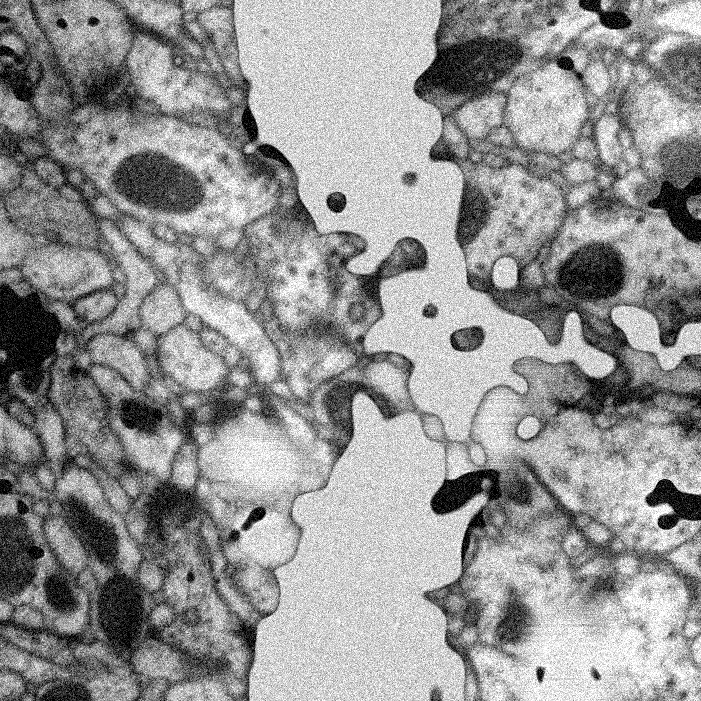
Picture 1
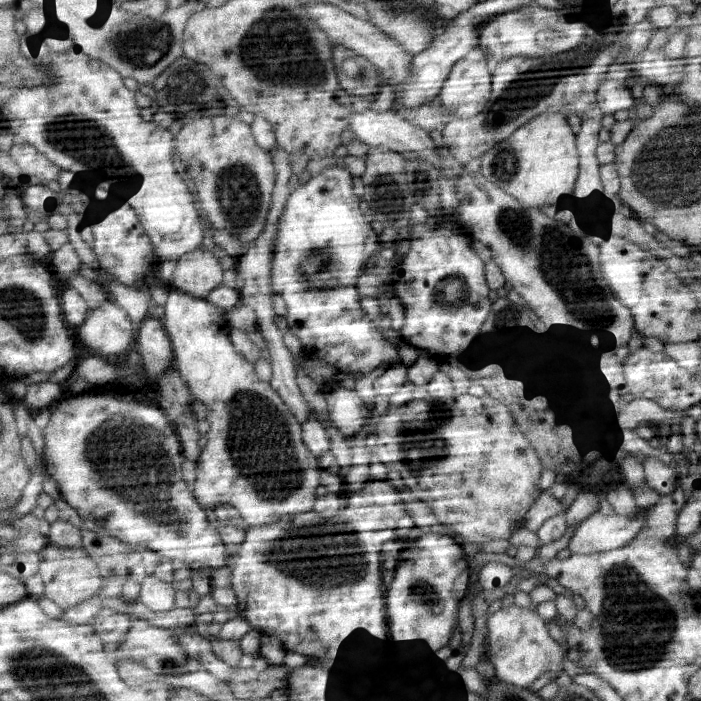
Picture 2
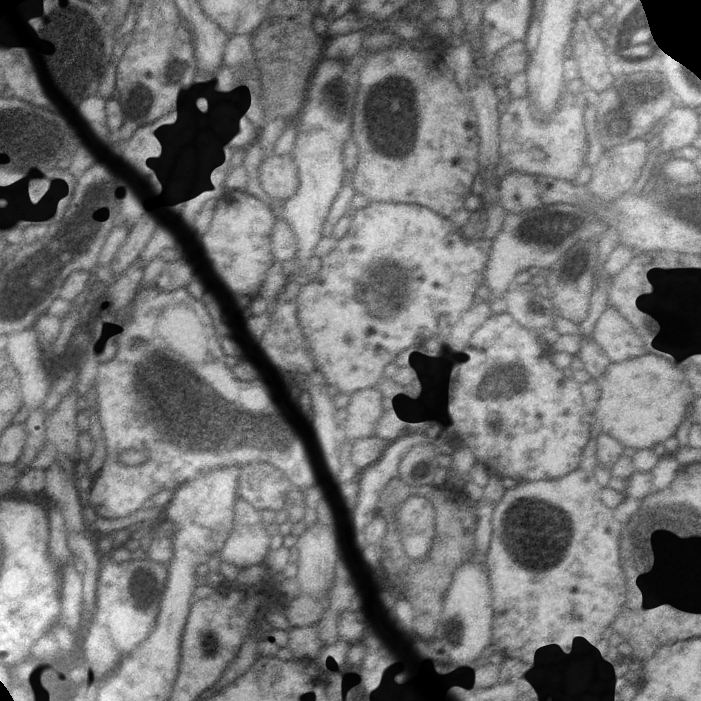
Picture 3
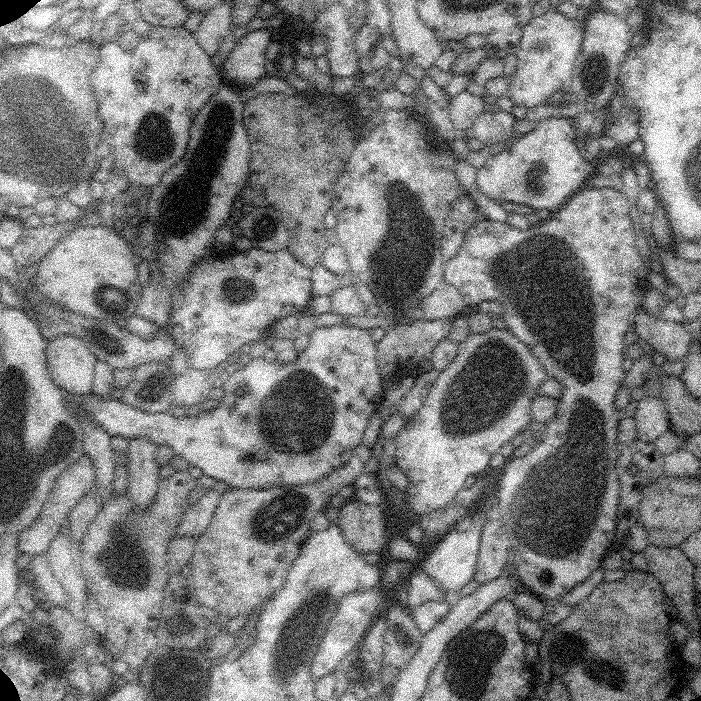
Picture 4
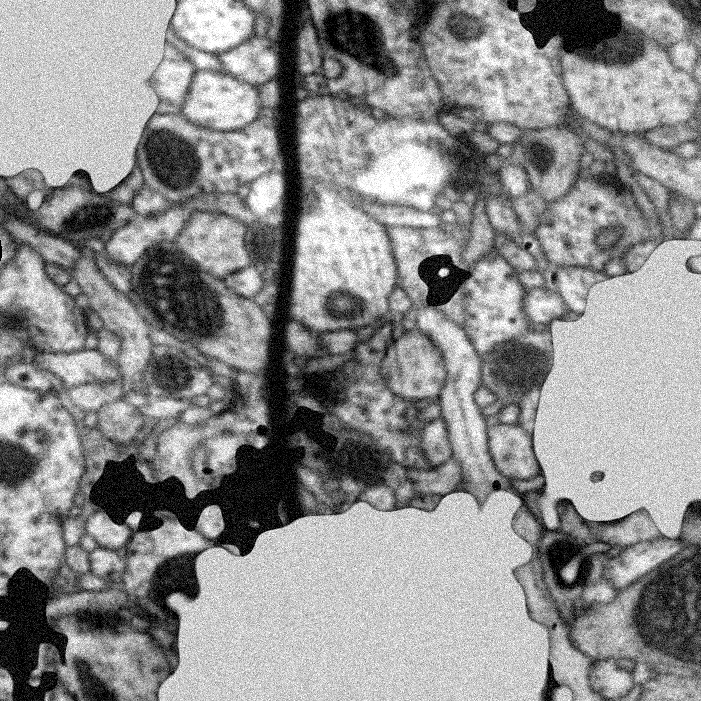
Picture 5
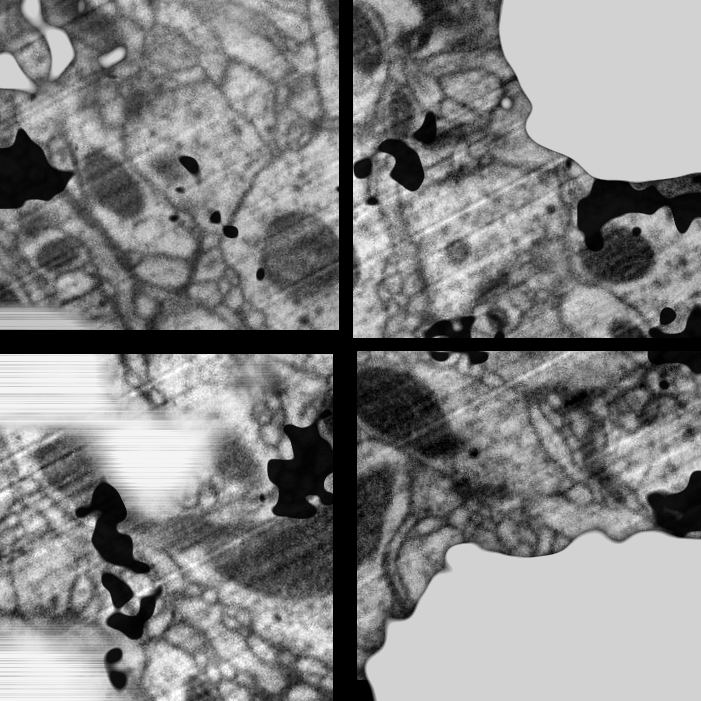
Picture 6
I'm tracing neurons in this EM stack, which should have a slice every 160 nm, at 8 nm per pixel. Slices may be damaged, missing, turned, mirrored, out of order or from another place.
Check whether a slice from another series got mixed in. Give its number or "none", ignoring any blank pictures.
5

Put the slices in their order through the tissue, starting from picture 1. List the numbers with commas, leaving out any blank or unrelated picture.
1, 3, 6, 4, 2

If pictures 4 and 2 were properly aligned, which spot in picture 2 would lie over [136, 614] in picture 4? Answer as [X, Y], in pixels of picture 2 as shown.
[209, 42]

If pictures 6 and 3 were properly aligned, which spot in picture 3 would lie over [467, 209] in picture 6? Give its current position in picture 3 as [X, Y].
[512, 388]

